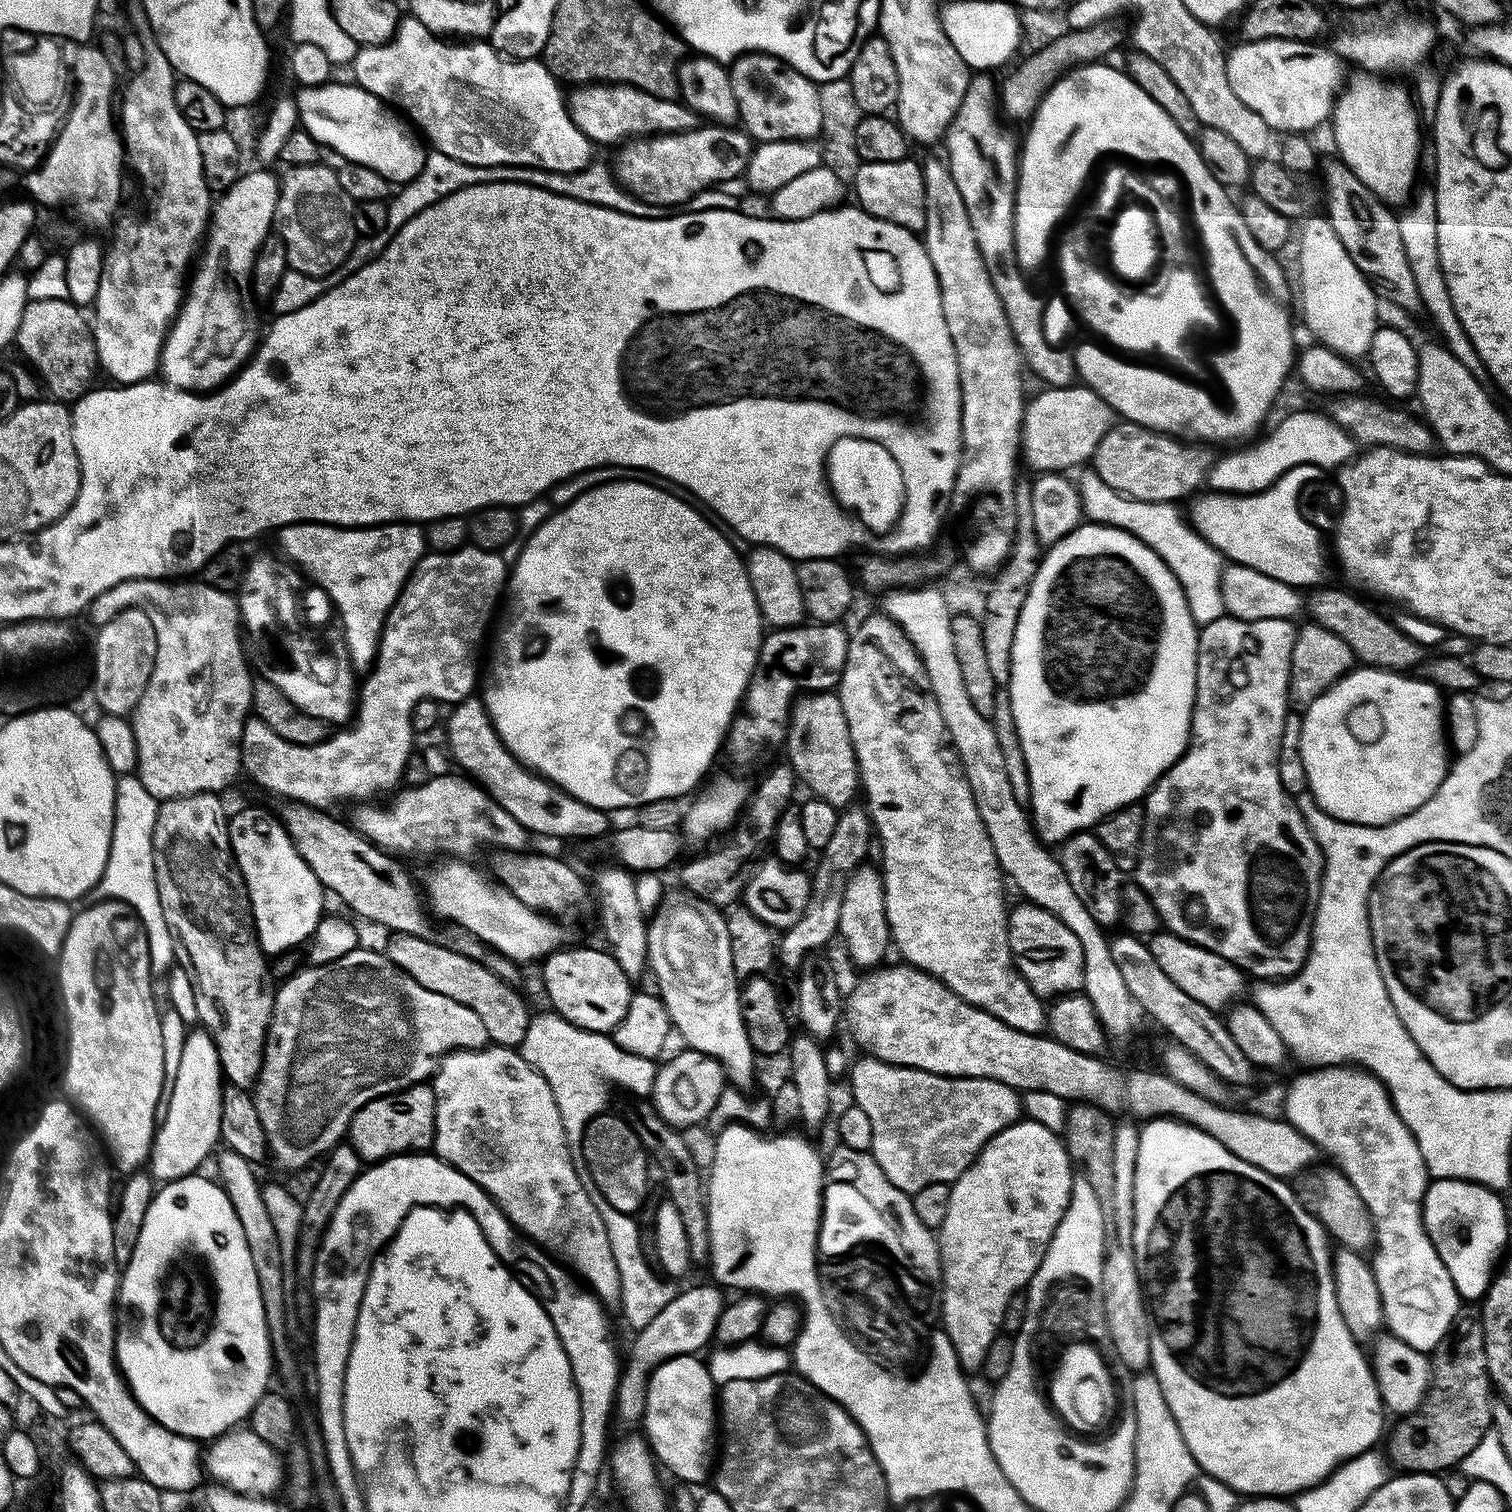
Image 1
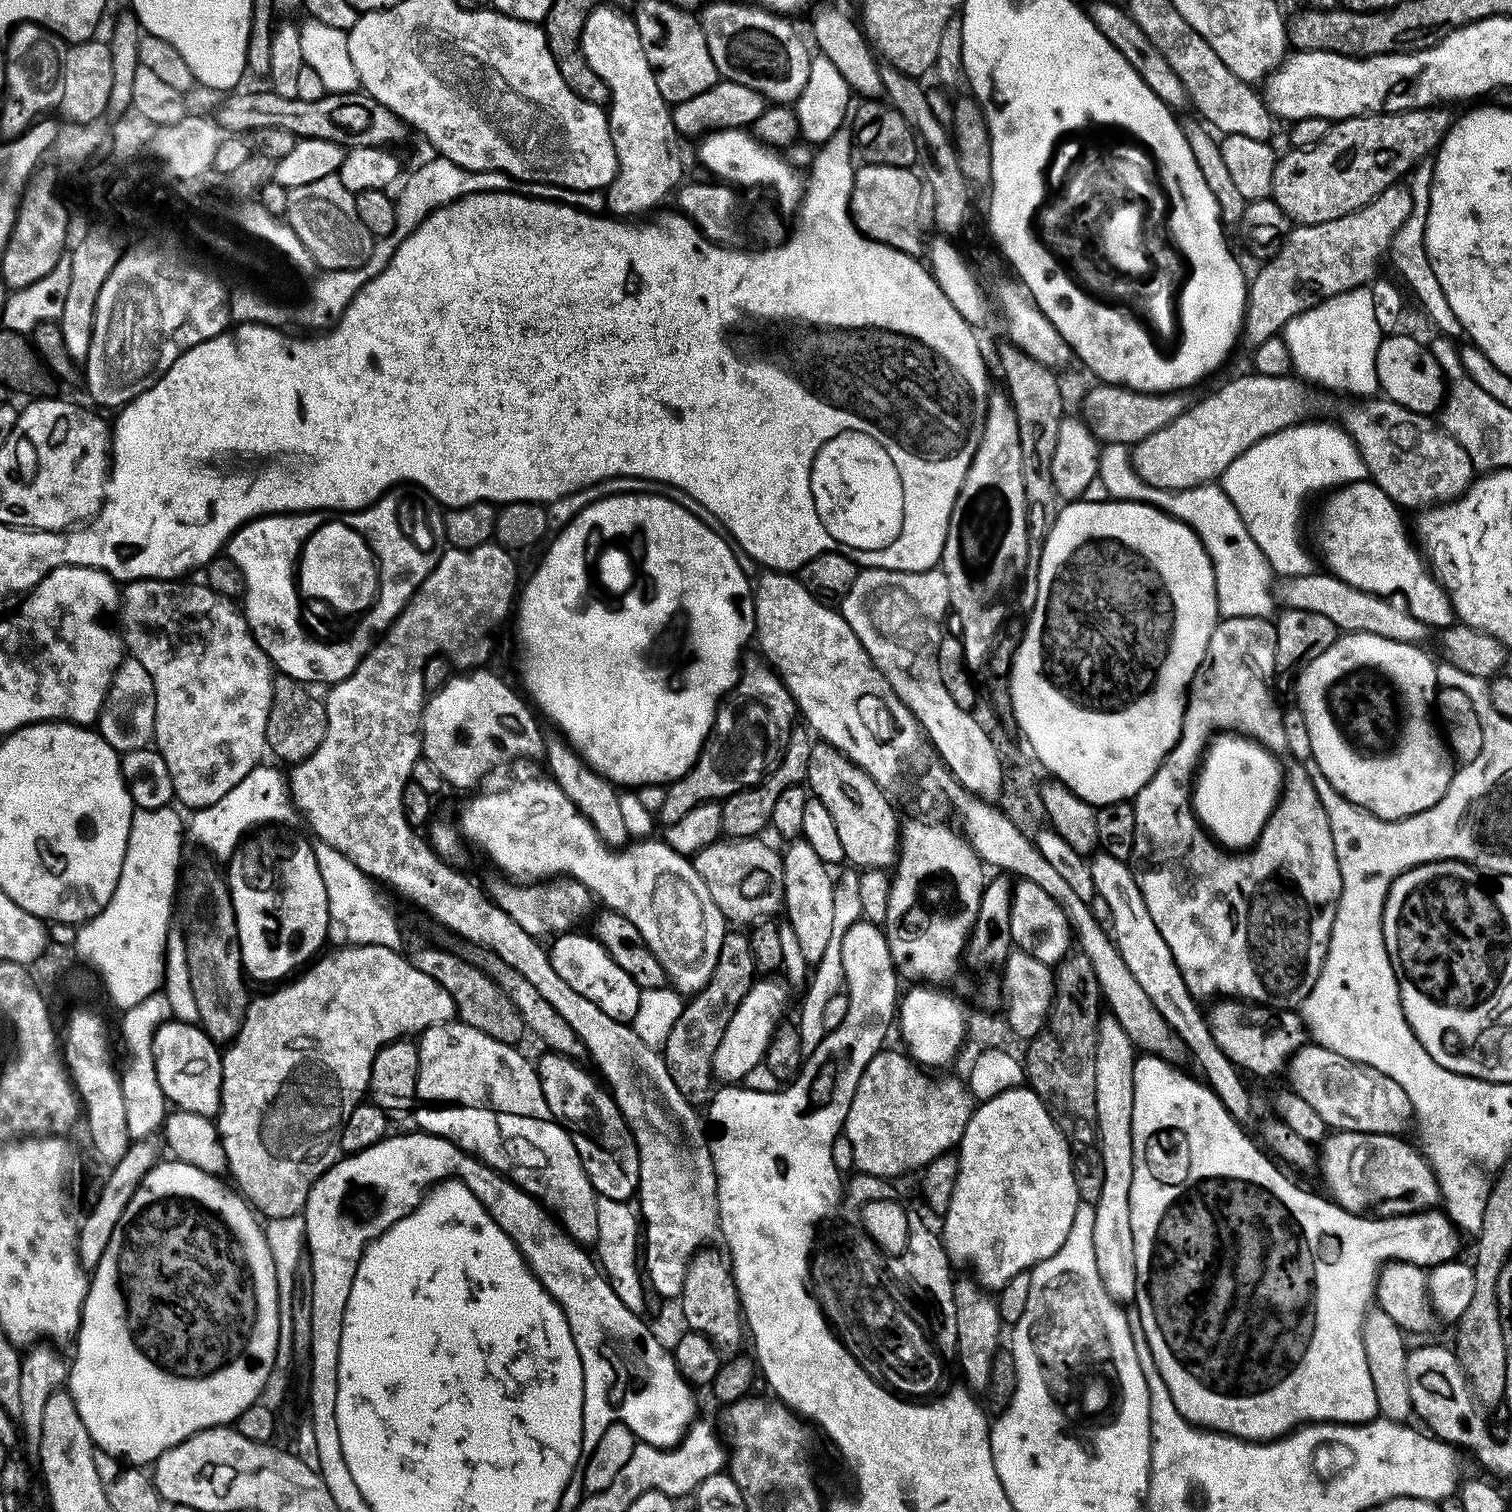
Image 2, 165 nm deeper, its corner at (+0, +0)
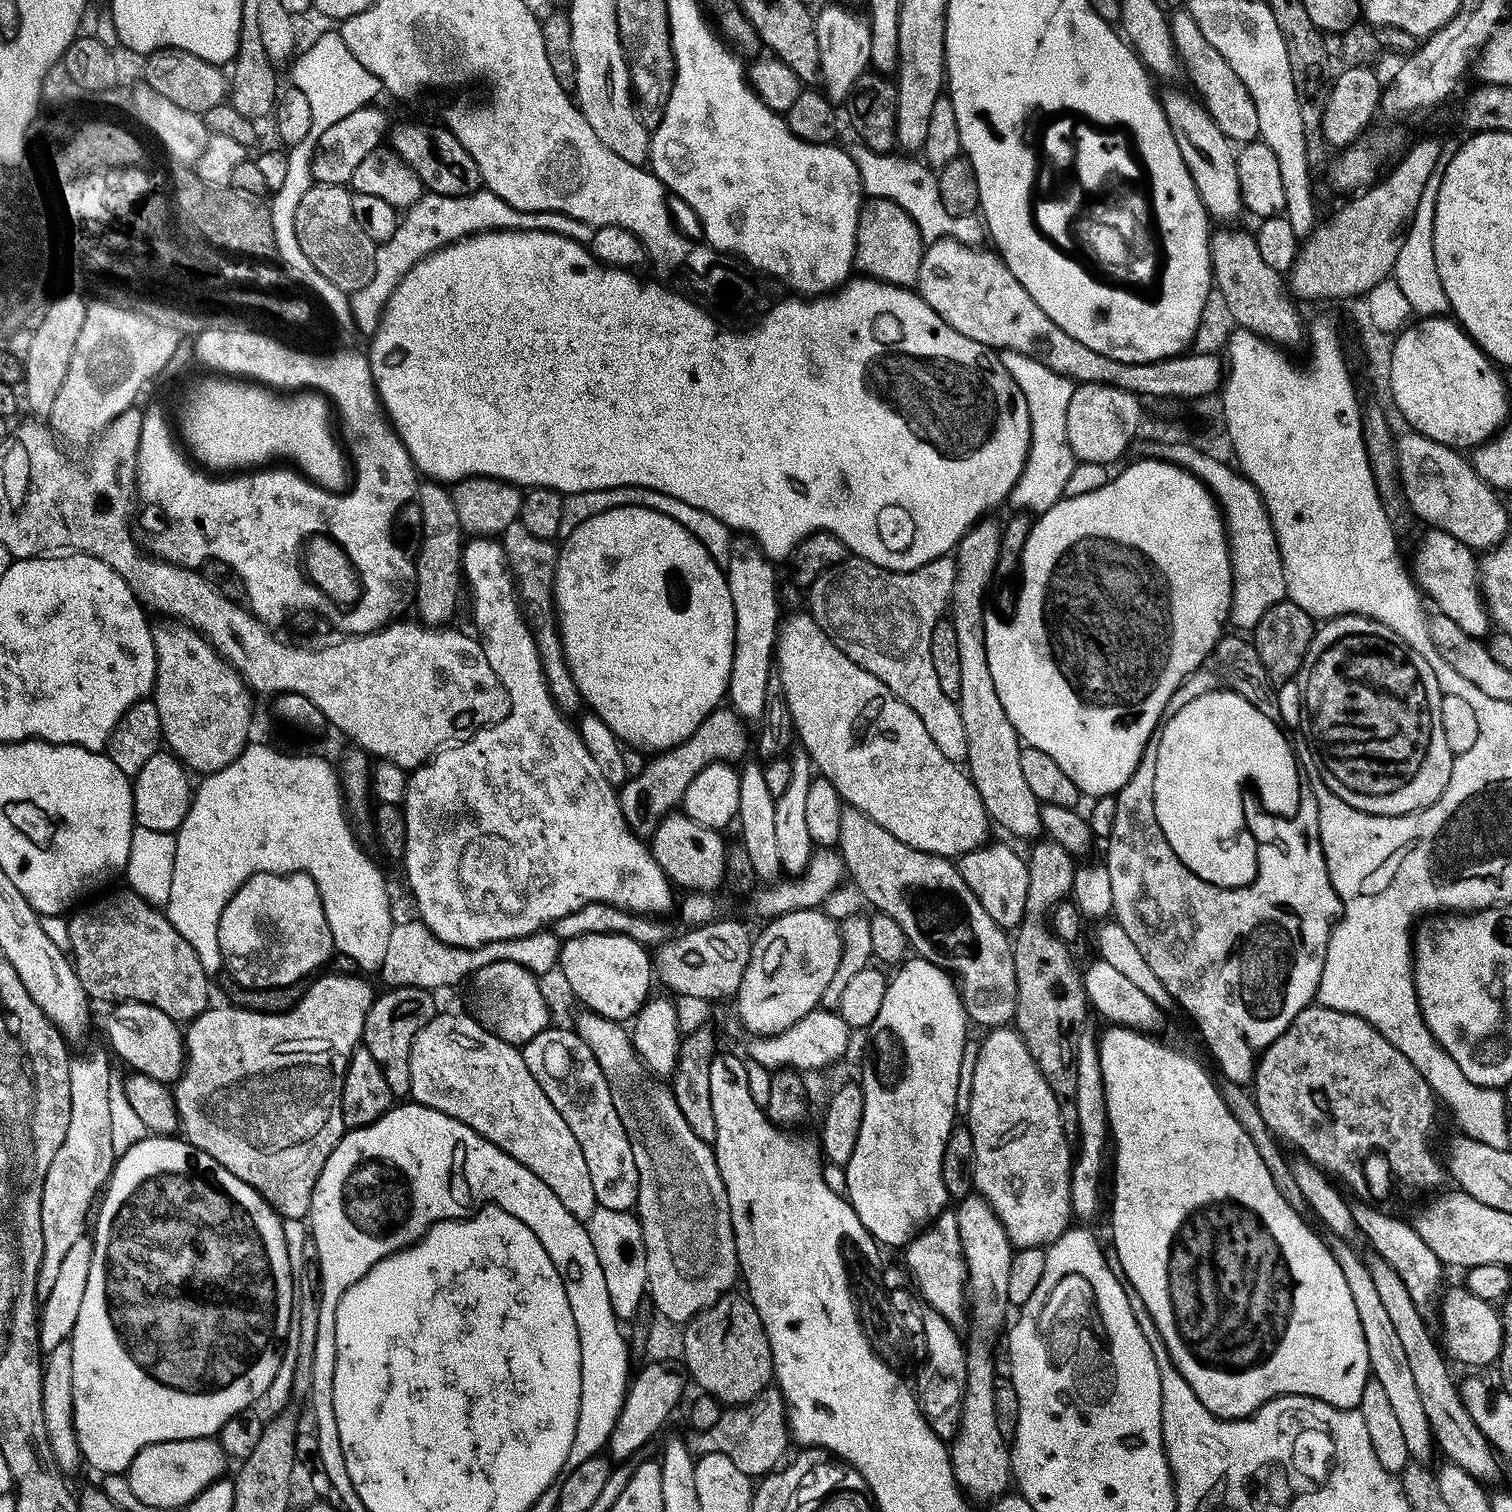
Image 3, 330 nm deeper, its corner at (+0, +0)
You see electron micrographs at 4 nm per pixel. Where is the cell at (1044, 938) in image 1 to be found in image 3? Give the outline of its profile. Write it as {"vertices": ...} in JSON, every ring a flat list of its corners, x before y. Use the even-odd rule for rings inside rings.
{"vertices":[[986,842,959,857,958,867,966,886,974,890,974,898,982,902,982,910,986,910,1000,928,1012,930,1024,922,1026,890,1030,886,1028,866,1025,857,1019,856,1010,845,992,843]]}

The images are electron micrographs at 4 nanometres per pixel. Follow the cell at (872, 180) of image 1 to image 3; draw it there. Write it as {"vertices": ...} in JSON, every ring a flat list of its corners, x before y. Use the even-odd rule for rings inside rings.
{"vertices":[[884,197,865,199,858,218,854,261,865,277,881,280,884,284,897,284,900,288,912,288,920,278,925,247,918,226,902,206]]}

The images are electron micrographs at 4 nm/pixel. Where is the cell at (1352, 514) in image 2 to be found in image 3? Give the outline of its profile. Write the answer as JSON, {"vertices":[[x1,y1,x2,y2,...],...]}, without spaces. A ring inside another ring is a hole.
{"vertices":[[1437,528,1428,530,1424,541,1416,548,1414,580,1419,591,1428,600,1430,598,1436,603,1435,611,1446,614,1446,618,1451,618,1458,626,1462,626,1462,630,1466,630,1466,634,1477,638,1489,635,1490,613,1480,590,1478,560,1473,549,1458,542,1458,538]]}

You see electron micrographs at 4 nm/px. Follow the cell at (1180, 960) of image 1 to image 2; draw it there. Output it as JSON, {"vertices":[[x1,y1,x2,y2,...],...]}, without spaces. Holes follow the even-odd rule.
{"vertices":[[1220,998,1213,1004,1216,1005,1206,1012,1209,1032,1217,1044,1217,1049,1237,1069,1244,1072,1253,1072,1256,1076,1283,1073,1288,1057,1303,1048,1306,1043,1304,1022,1295,1011,1280,1010,1274,1014,1273,1009,1239,998]]}

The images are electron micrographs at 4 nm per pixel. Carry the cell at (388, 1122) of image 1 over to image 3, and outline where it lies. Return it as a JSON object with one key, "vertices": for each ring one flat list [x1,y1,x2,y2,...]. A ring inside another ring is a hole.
{"vertices":[[389,987,373,999,368,1007,362,1031,363,1047,368,1048,374,1061,385,1075,393,1097,404,1098,410,1093,410,1050,418,1033,438,1015,436,1000,425,988]]}

